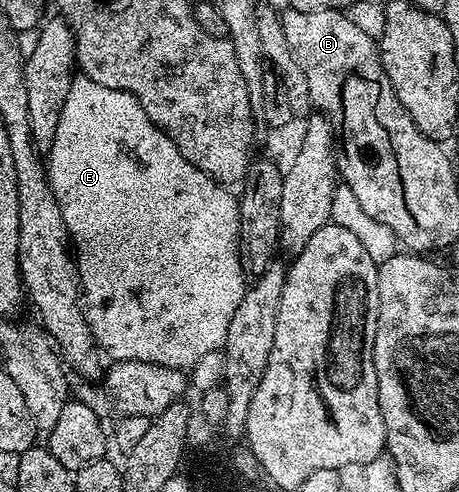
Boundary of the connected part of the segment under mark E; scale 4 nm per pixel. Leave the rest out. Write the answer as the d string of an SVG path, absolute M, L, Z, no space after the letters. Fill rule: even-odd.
M84 75L76 76L72 80L69 95L65 95L57 119L57 133L53 135L53 143L46 154L45 164L51 190L61 207L67 236L73 246L75 263L79 266L81 301L85 306L87 322L100 350L116 361L141 360L184 371L190 370L191 366L197 363L197 359L201 359L201 355L209 355L209 351L214 349L222 350L227 344L227 332L229 323L233 320L233 311L237 311L237 303L241 303L243 293L249 287L245 280L243 264L239 262L238 196L234 192L231 194L227 190L230 188L224 182L213 180L211 174L203 172L187 160L174 140L151 120L141 103L131 93L113 87L103 87L101 83L95 83Z

